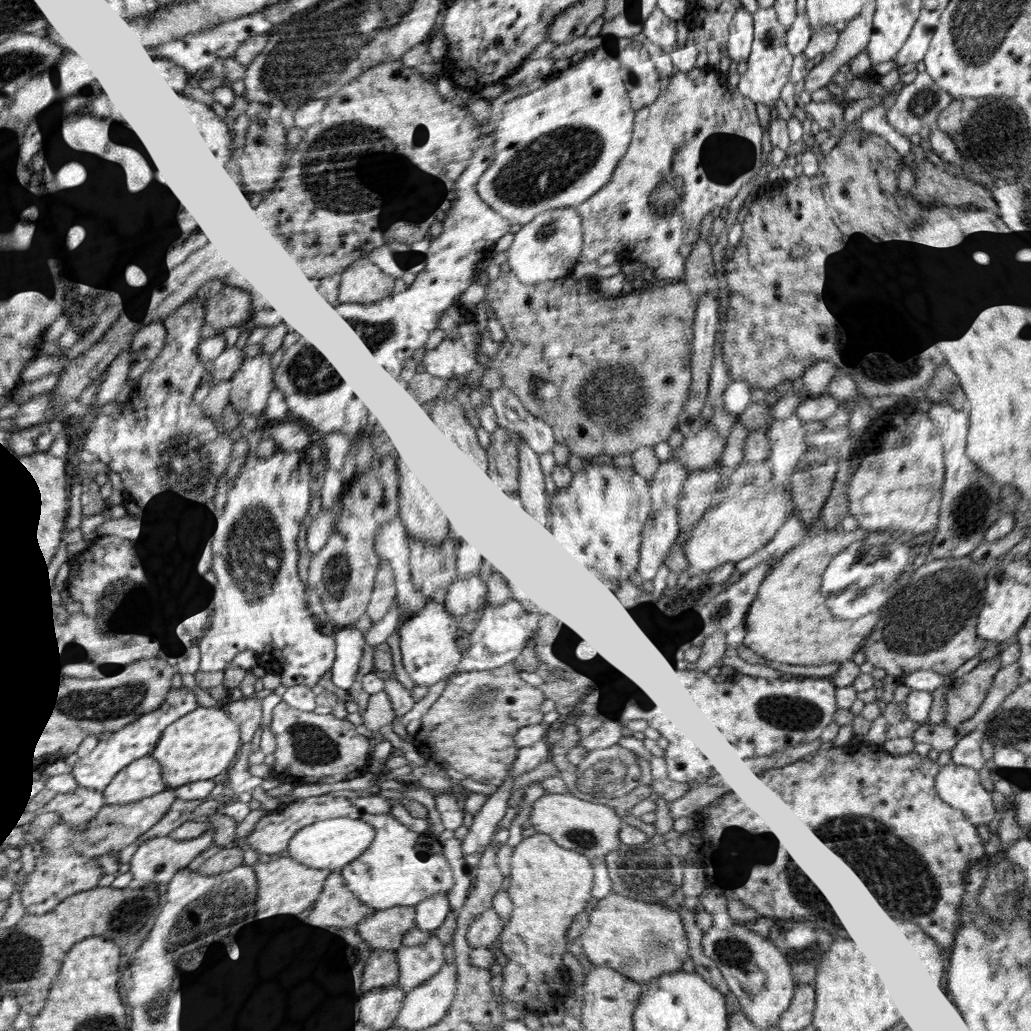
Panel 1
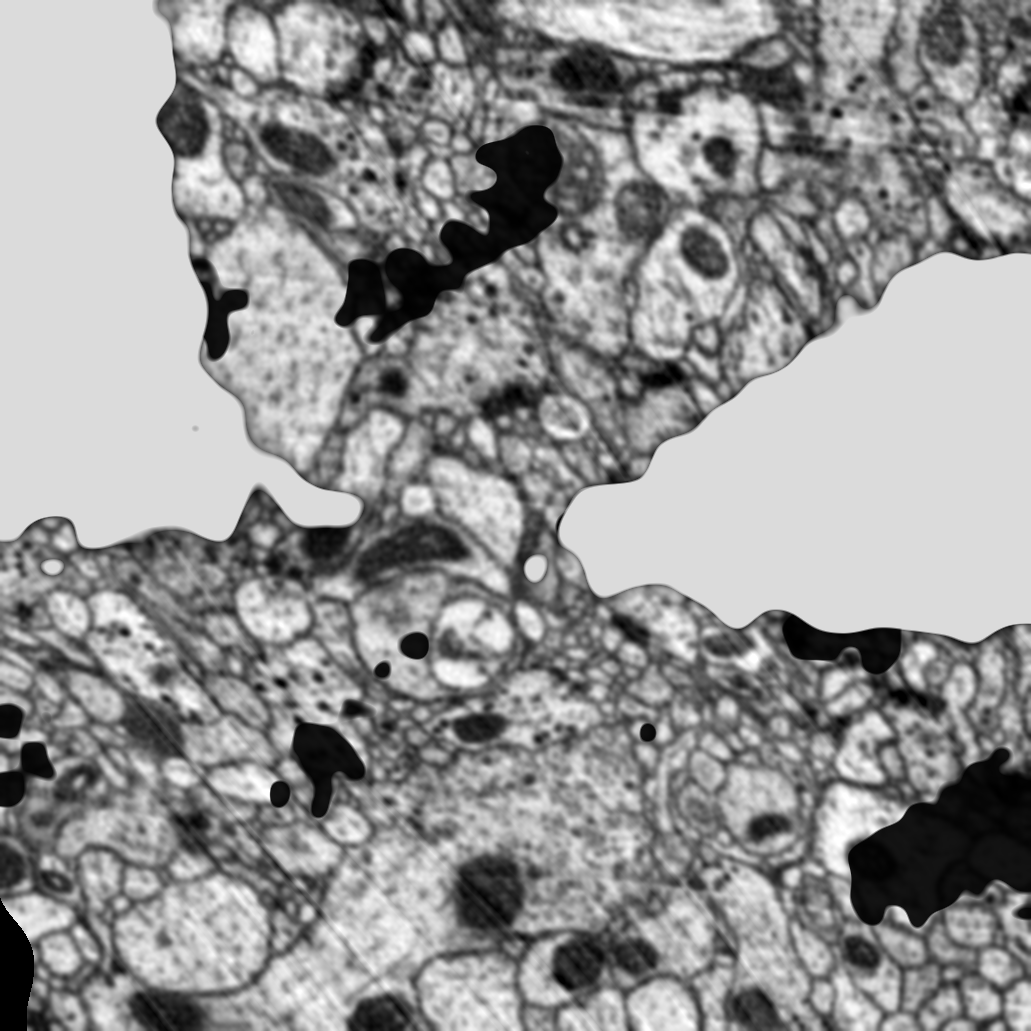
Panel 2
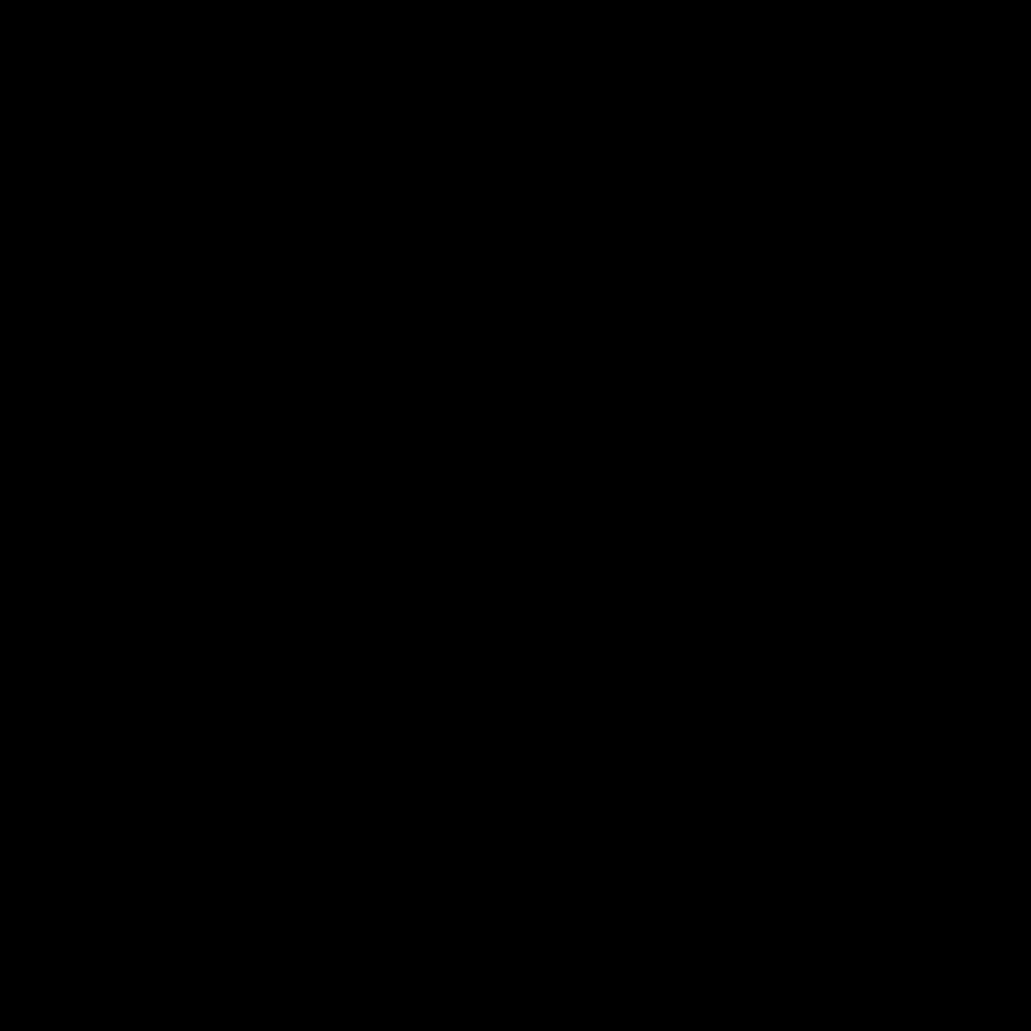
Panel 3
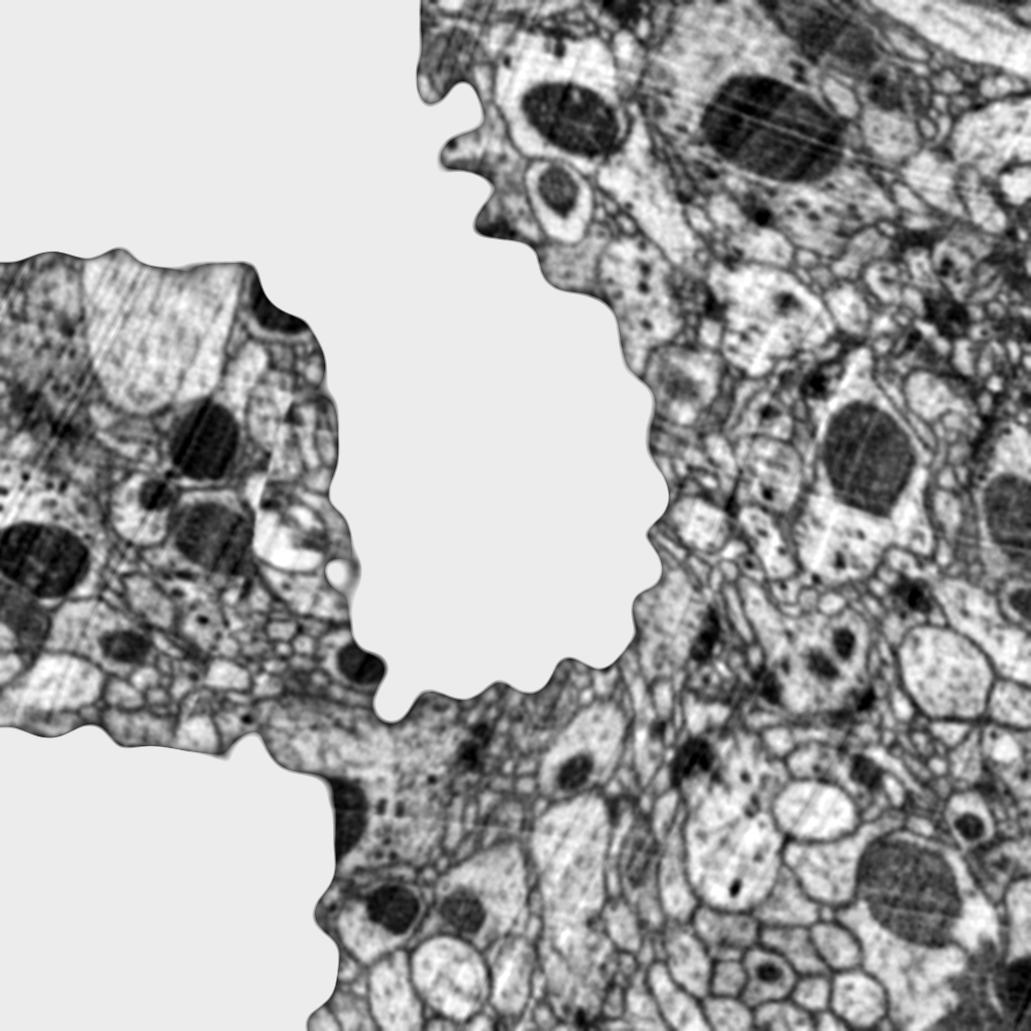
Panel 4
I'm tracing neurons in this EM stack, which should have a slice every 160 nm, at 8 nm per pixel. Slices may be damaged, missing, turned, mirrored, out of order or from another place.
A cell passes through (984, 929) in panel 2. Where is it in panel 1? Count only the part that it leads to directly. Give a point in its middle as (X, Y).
(336, 908)

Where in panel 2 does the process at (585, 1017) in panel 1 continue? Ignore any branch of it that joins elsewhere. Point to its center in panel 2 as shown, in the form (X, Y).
(711, 987)

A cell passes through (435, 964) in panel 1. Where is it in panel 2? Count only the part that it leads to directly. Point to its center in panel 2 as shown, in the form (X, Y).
(872, 971)

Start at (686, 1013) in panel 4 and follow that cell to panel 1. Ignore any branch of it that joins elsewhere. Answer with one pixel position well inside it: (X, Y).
(425, 1007)

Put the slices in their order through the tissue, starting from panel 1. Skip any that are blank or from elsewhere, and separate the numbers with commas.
1, 4, 2

